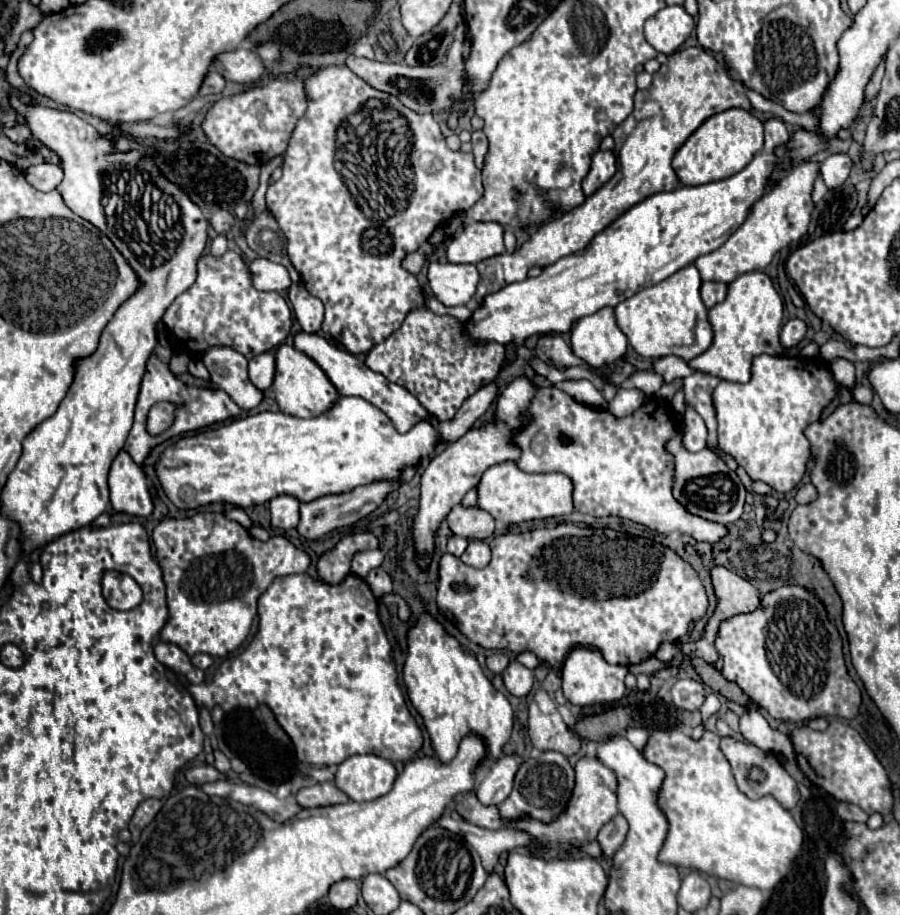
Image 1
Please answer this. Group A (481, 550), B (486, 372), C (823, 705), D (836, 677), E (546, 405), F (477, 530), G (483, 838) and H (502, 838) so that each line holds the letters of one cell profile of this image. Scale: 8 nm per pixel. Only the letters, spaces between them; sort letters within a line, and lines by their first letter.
A
B
C D
E
F
G H

